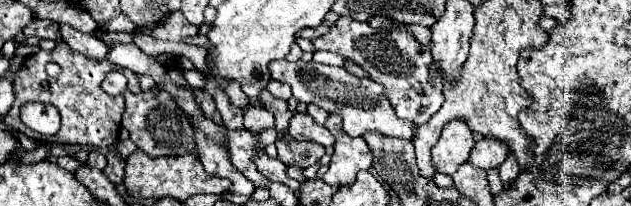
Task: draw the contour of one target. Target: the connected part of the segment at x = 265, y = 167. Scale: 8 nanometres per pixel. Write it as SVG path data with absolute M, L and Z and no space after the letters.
M249 130L253 136L255 136L255 144L257 144L257 148L255 150L259 150L259 154L253 158L255 160L255 164L257 164L257 170L261 170L261 174L265 176L265 178L269 178L271 182L283 182L283 184L287 184L291 190L297 190L301 184L297 182L297 180L293 180L293 178L289 178L287 176L287 166L279 160L279 158L269 158L267 154L265 154L265 144L259 140L259 132L257 130Z

